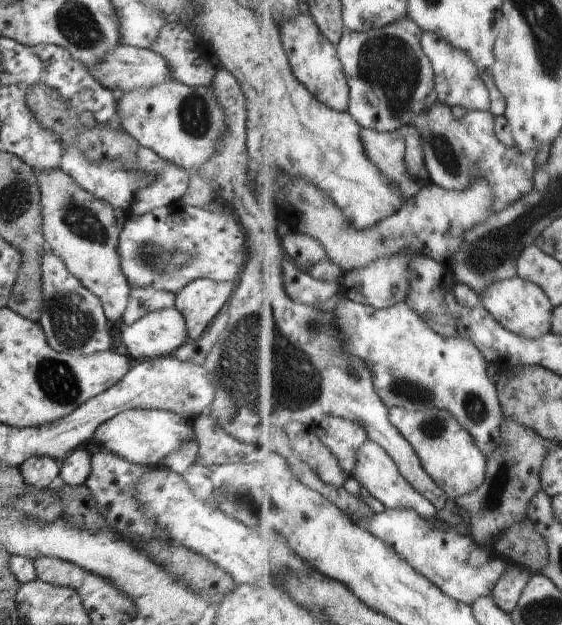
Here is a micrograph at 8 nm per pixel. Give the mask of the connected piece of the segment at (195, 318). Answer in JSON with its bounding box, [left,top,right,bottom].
[174,279,236,340]

